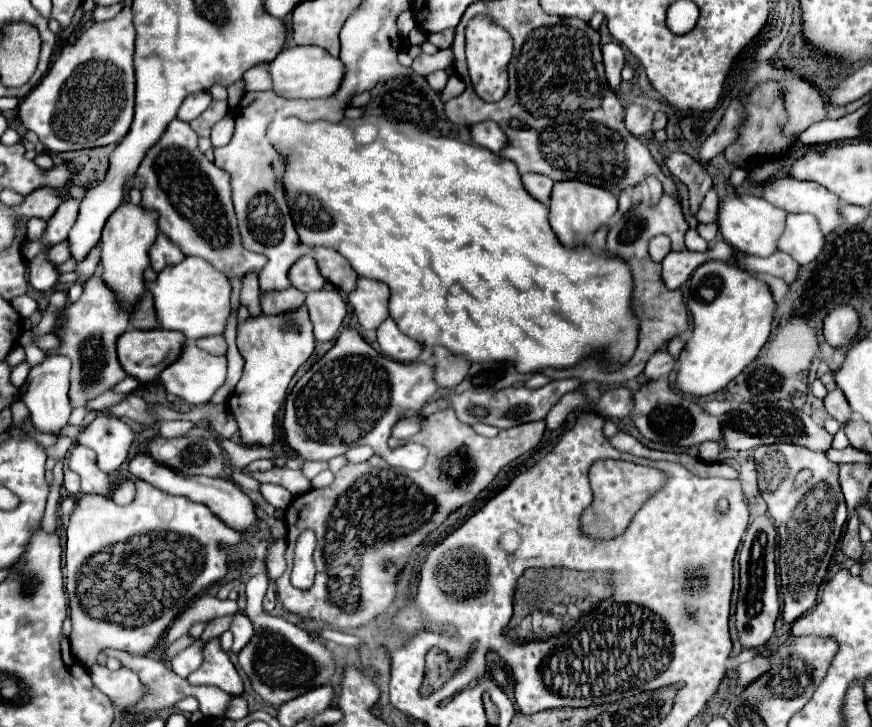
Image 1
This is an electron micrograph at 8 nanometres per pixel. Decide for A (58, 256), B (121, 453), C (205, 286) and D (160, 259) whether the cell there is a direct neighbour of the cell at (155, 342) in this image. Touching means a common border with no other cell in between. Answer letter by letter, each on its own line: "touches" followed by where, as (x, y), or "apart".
A: apart
B: apart
C: touches (173, 330)
D: apart

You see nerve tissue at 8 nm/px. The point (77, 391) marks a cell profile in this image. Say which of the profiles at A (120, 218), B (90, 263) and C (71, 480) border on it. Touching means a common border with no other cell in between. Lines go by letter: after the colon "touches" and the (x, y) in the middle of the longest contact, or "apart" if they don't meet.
A: touches (114, 292)
B: touches (90, 276)
C: apart

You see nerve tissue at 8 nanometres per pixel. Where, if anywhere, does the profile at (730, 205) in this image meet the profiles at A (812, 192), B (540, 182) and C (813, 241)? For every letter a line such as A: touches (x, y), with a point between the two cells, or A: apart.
A: touches (775, 205)
B: apart
C: touches (781, 233)

